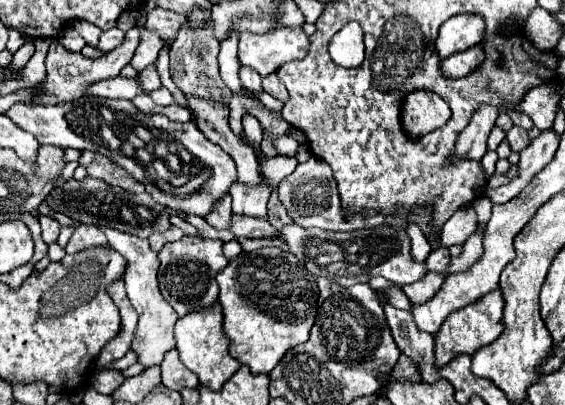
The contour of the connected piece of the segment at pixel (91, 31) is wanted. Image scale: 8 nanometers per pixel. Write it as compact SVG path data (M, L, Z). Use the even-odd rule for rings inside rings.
M75 20L71 26L85 38L85 42L87 42L89 46L97 46L97 42L99 42L99 34L101 34L101 30L99 30L97 26L93 26L93 24L85 24L83 20L81 20L81 22Z

